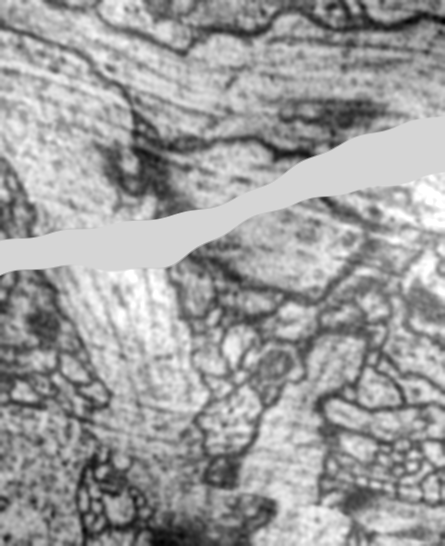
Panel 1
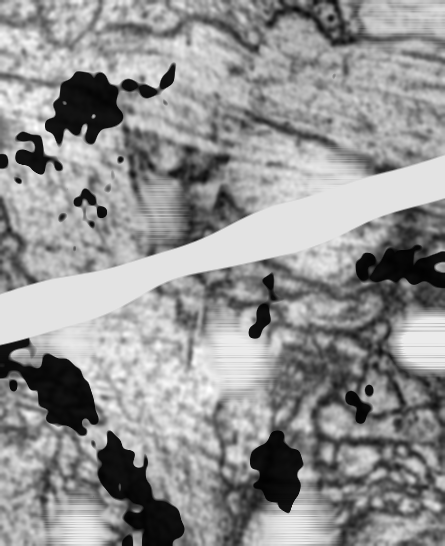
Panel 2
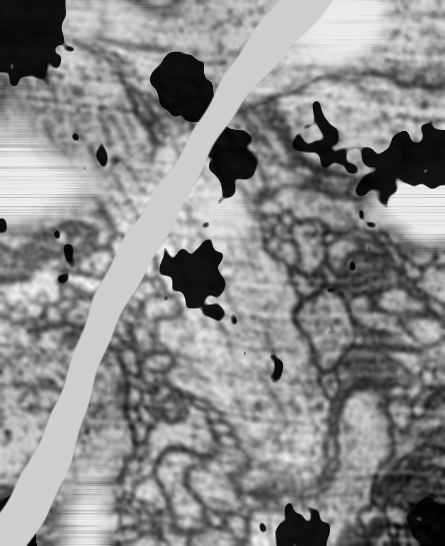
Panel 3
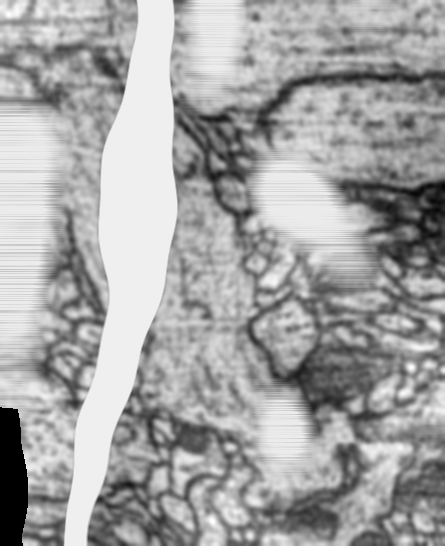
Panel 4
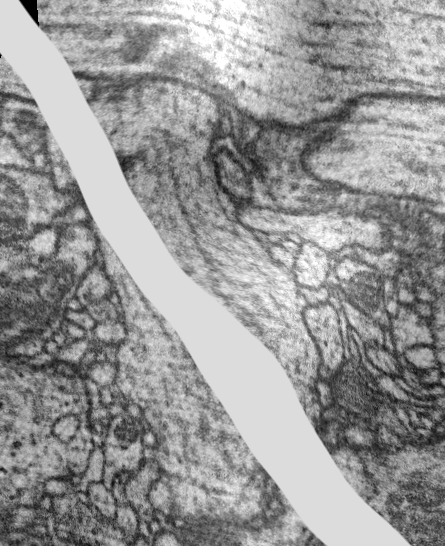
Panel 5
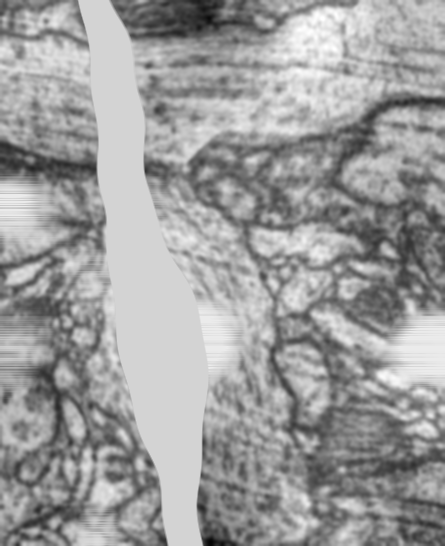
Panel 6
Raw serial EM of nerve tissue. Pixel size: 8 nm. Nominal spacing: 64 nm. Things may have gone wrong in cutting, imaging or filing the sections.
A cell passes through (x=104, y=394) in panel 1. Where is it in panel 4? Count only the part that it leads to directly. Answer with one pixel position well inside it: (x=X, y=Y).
(x=92, y=333)

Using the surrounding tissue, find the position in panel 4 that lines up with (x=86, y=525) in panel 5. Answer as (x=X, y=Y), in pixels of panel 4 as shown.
(x=155, y=531)

